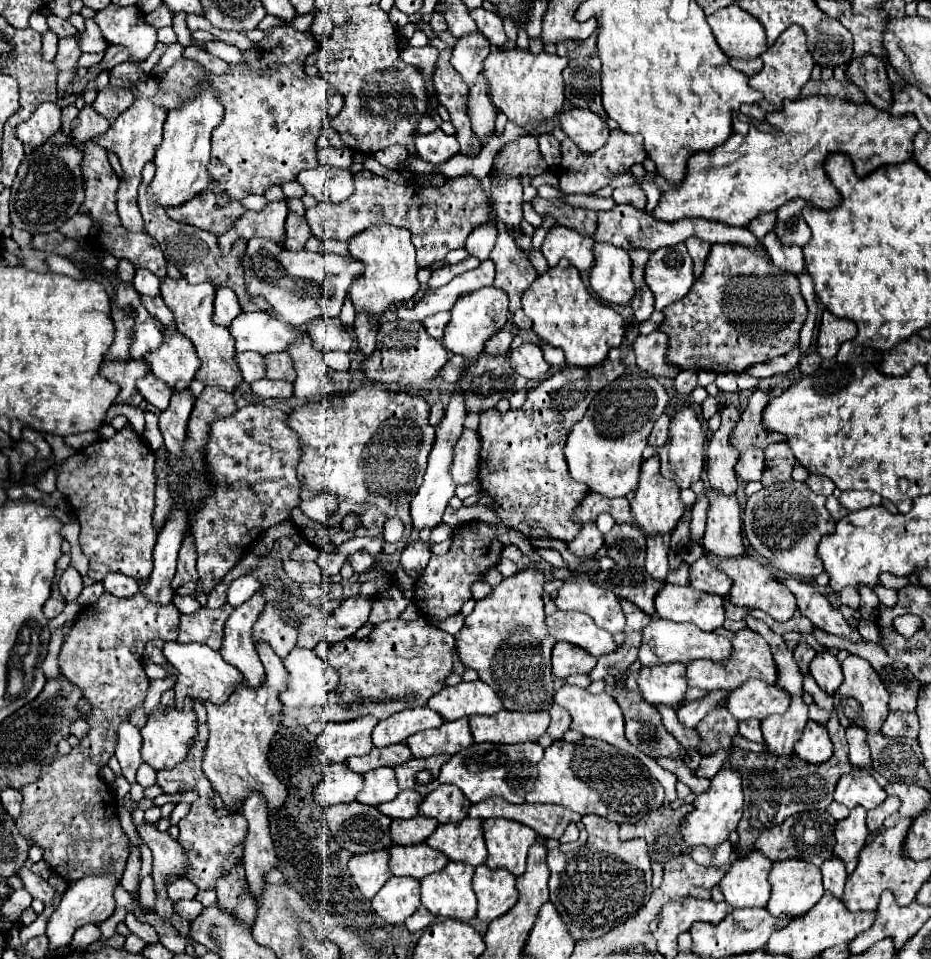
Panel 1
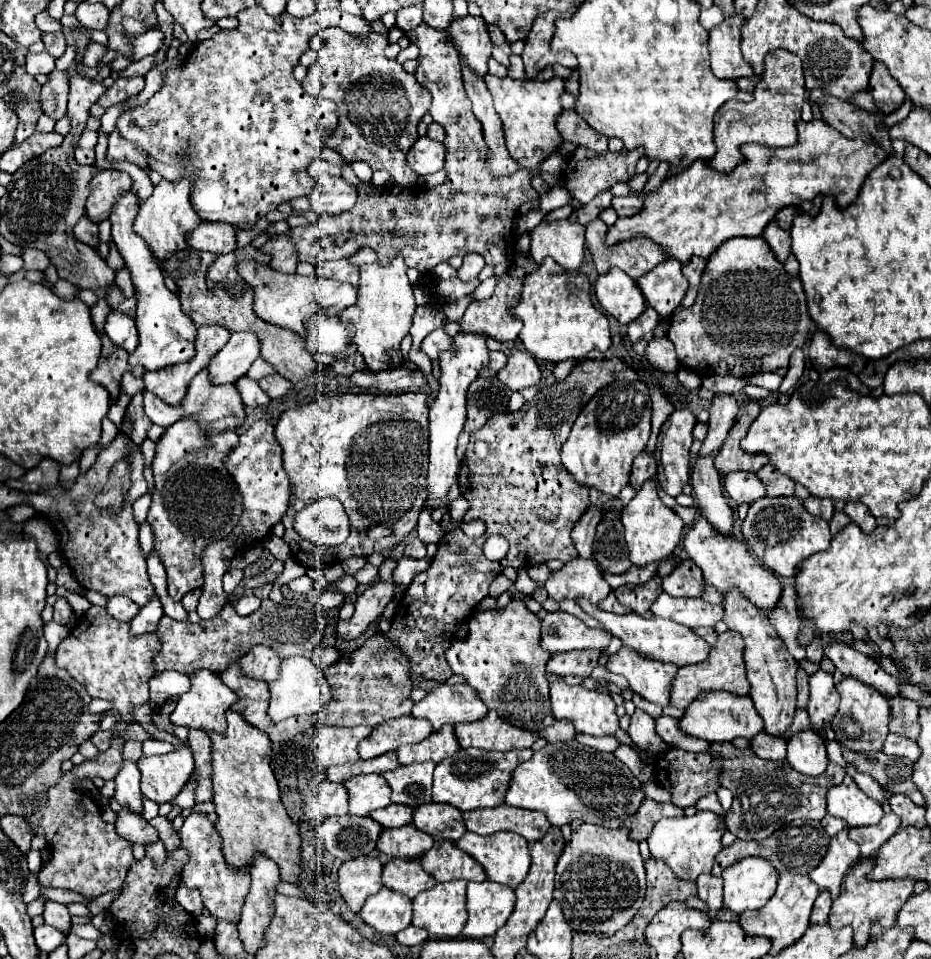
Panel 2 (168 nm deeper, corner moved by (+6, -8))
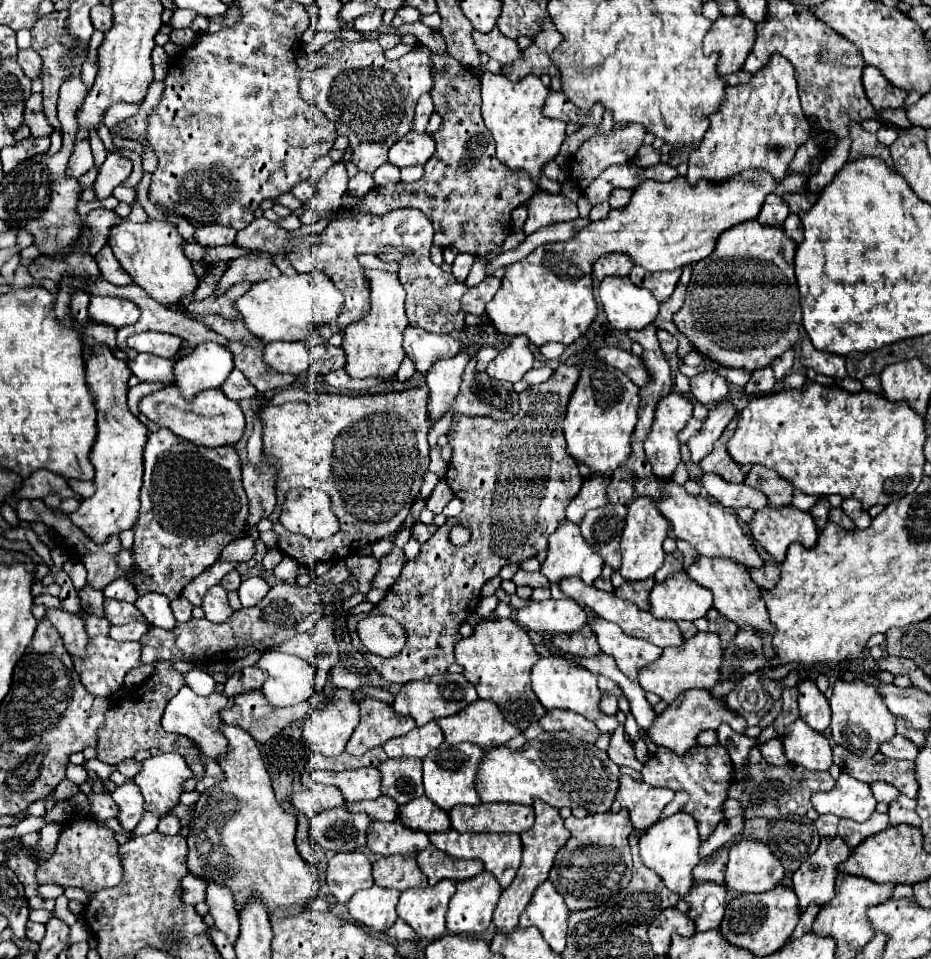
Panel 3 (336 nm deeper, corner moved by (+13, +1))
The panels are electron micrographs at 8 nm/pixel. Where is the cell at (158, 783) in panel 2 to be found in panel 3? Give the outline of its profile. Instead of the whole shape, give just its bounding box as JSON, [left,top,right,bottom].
[135,754,193,818]

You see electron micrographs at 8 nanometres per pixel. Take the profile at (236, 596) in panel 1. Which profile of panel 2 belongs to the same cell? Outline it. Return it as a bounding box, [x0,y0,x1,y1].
[232,595,260,615]

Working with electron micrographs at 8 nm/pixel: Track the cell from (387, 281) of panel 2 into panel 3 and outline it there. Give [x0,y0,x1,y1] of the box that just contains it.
[343,270,409,380]

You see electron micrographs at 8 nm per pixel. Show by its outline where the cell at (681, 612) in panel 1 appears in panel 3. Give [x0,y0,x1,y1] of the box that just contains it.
[651,572,713,620]

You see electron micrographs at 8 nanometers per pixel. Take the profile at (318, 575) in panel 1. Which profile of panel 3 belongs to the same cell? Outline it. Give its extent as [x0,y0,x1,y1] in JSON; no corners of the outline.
[273,558,299,582]

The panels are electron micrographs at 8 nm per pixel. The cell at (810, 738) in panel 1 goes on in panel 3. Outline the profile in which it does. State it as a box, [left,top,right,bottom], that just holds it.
[783,718,833,772]

